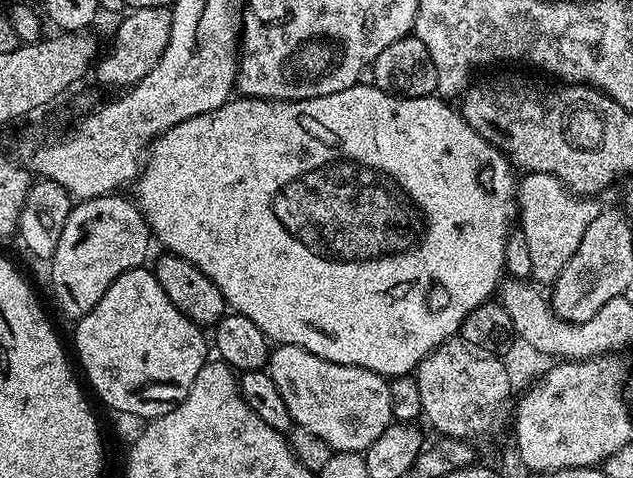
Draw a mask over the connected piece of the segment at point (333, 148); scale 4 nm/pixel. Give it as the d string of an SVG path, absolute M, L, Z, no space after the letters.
M358 82L347 90L339 90L339 94L323 94L323 98L307 98L306 100L251 100L248 98L231 98L219 110L199 114L195 118L187 118L187 122L179 122L179 126L173 126L163 135L153 141L147 152L147 159L144 161L141 174L135 181L137 196L135 203L137 209L145 215L145 221L149 224L149 230L154 241L162 244L165 252L173 252L179 258L187 258L223 294L226 305L236 315L251 318L259 330L274 345L290 344L291 346L301 347L303 350L310 351L311 354L318 355L319 358L327 359L328 362L345 364L347 366L365 367L367 370L375 371L378 375L386 378L396 378L398 376L408 376L416 369L416 366L431 350L435 350L444 342L452 340L460 333L461 323L467 318L471 310L478 308L480 304L485 303L496 293L497 285L501 283L506 275L505 267L505 242L509 237L511 225L509 219L515 216L515 169L509 163L509 158L504 156L494 144L487 142L479 133L471 128L464 116L452 103L446 102L442 97L434 94L424 96L423 98L407 98L406 96L391 96L381 88L373 84L362 84Z

